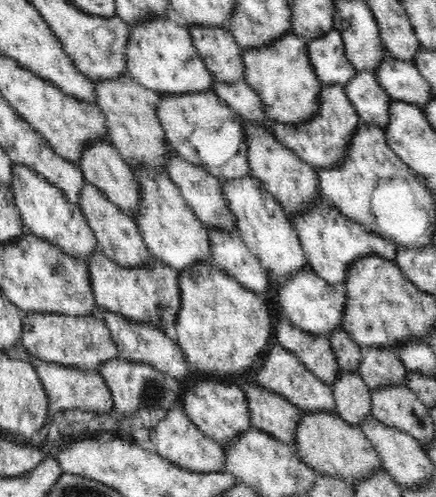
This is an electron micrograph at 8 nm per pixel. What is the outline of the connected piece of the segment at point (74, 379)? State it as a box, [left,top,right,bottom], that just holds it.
[24,353,114,425]

